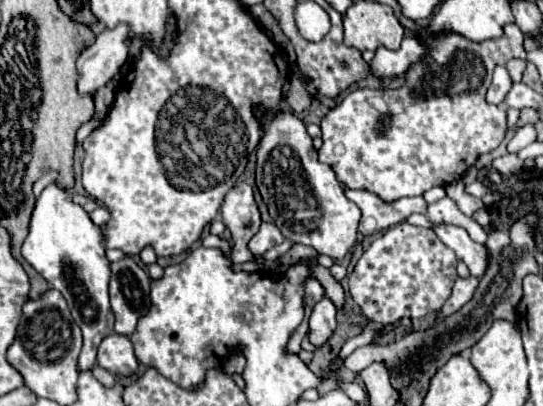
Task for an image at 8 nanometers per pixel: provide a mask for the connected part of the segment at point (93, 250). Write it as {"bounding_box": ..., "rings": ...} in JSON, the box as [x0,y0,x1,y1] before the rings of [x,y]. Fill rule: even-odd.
{"bounding_box":[23,183,113,371],"rings":[[[49,183],[39,201],[35,203],[29,235],[23,243],[23,257],[31,267],[43,275],[49,287],[55,287],[63,293],[69,303],[71,315],[83,331],[83,351],[79,355],[79,371],[87,371],[95,365],[97,347],[103,337],[113,333],[113,311],[109,305],[109,259],[101,243],[101,229],[91,221],[89,213],[69,199],[67,189],[57,183]],[[65,267],[73,267],[73,279],[65,279]],[[71,283],[77,283],[85,289],[87,295],[77,295],[71,291]]]}

